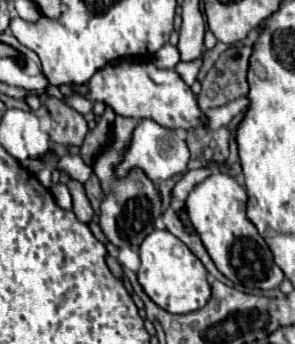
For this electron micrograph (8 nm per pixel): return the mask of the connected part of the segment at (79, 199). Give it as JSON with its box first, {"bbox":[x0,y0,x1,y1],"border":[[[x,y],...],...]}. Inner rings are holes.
{"bbox":[67,179,93,223],"border":[[[69,179],[67,181],[67,187],[69,187],[71,195],[73,195],[73,213],[77,215],[79,221],[89,223],[91,217],[93,217],[93,207],[91,207],[91,203],[87,199],[87,193],[85,193],[83,183],[79,183],[75,179]]]}

